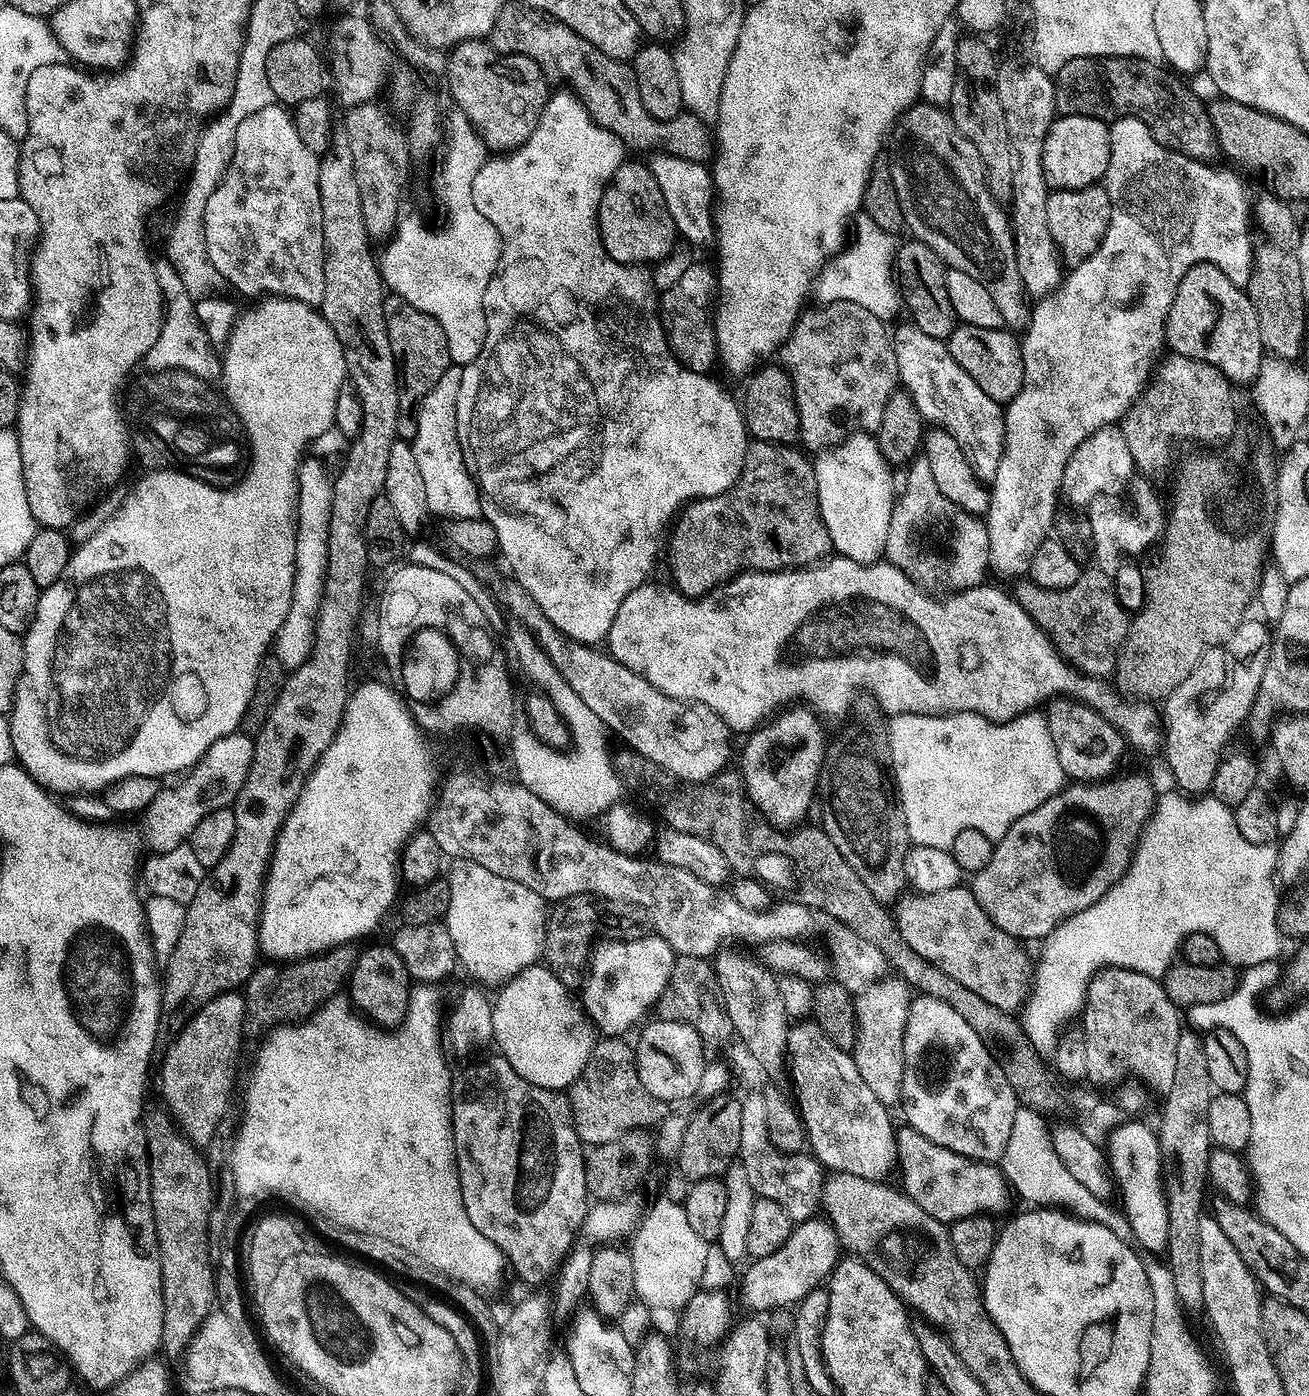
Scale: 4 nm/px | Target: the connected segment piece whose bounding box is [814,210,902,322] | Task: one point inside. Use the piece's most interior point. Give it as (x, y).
(864, 274)

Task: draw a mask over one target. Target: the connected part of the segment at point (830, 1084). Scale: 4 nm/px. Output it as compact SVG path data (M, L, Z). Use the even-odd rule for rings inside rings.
M796 1022L788 1029L788 1055L790 1076L796 1086L794 1102L803 1121L806 1144L812 1152L832 1172L856 1174L861 1178L883 1181L884 1176L893 1175L897 1167L896 1133L892 1120L888 1117L889 1109L874 1096L862 1080L855 1062L847 1051L840 1049L813 1022Z

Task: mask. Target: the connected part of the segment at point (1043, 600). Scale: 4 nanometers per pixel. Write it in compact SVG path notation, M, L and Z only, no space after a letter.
M1095 566L1085 567L1080 576L1065 588L1043 588L1024 578L1014 591L1014 598L1034 618L1058 651L1073 667L1087 676L1108 678L1116 671L1116 658L1124 647L1130 612L1119 604L1113 588L1113 577Z

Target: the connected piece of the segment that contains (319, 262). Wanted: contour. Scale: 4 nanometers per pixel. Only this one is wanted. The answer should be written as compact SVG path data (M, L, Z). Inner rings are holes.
M274 102L270 106L262 106L262 110L257 110L254 114L248 115L238 125L238 130L234 134L234 158L230 158L230 166L226 170L226 174L222 178L222 182L218 186L218 190L214 190L214 194L210 194L210 202L206 202L206 218L204 219L204 229L206 230L206 254L210 254L210 262L216 269L218 274L222 274L225 285L229 289L237 288L244 296L252 296L251 298L269 297L269 296L285 296L291 300L297 300L303 304L311 304L319 306L322 302L322 294L326 294L326 274L324 273L324 235L322 234L322 198L318 194L318 166L320 165L320 157L315 156L306 145L302 143L302 138L298 138L298 130L294 130L294 122L292 121L292 112L285 105Z

